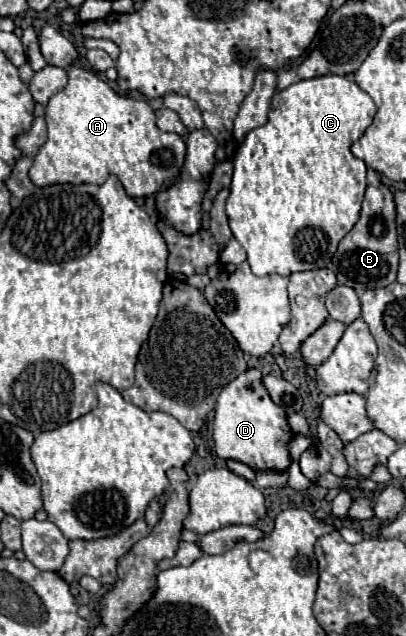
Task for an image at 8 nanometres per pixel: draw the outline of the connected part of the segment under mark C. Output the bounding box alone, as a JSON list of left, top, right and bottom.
[226,74,377,276]

